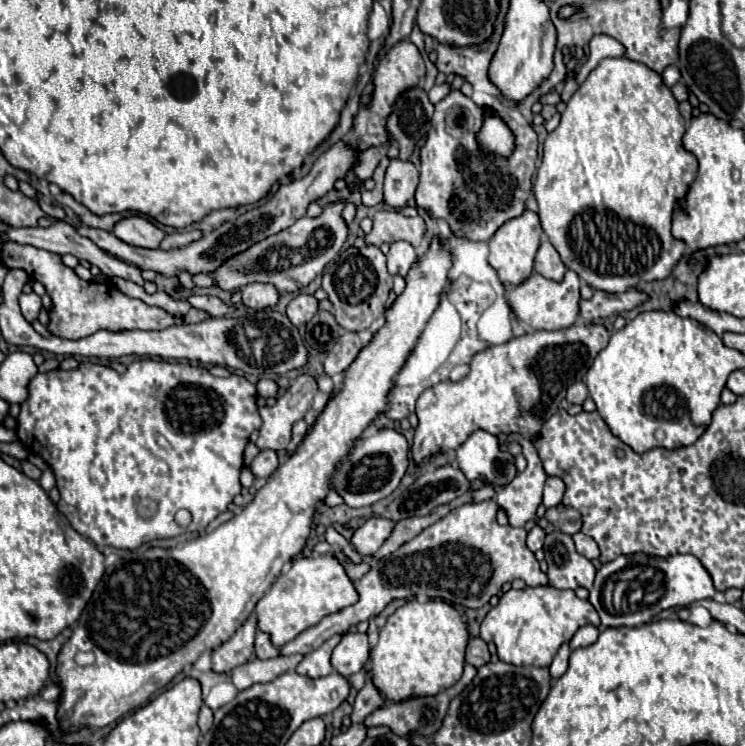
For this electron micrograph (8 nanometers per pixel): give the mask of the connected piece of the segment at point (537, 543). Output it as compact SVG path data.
M534 526L530 532L528 532L528 540L526 540L526 544L528 544L528 548L532 550L532 552L536 552L536 550L540 550L542 548L542 544L544 544L544 530L540 528L540 526Z

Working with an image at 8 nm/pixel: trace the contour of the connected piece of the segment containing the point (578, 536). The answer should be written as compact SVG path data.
M584 532L572 534L572 540L574 540L574 544L576 544L576 550L578 550L582 556L586 556L588 560L596 560L596 558L600 556L600 550L598 550L596 542L594 542L592 538L588 538Z

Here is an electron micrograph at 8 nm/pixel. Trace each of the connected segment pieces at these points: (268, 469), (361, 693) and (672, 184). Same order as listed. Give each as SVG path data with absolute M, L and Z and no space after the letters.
M262 450L250 464L250 470L256 478L268 478L278 466L278 456L274 450Z
M366 680L364 688L358 690L356 694L356 702L354 702L354 712L352 712L352 722L360 724L370 712L374 712L376 708L380 708L384 704L382 694L378 692L378 688L372 684L372 680Z
M604 58L584 80L584 84L574 92L574 96L568 100L566 110L562 112L560 126L548 134L544 140L544 154L542 154L542 164L536 174L536 184L534 184L534 194L538 200L538 216L542 222L542 228L550 240L550 244L558 250L562 262L566 268L574 270L588 286L594 290L604 290L604 292L624 292L636 288L640 282L652 282L652 280L662 280L668 278L672 268L678 264L678 260L686 254L684 242L678 238L672 238L672 214L680 198L688 194L688 186L692 184L692 178L696 178L696 158L684 150L682 146L682 136L684 136L686 124L684 118L678 112L678 102L672 96L670 88L662 82L660 74L650 70L648 66L628 60L628 58Z

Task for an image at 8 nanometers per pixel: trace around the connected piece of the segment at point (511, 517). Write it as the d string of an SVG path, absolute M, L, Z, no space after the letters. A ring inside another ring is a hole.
M516 438L522 446L522 454L528 462L524 472L518 472L508 486L492 486L496 490L496 502L506 510L508 522L512 526L524 526L528 520L534 520L536 508L542 502L542 488L546 474L542 460L536 454L536 448L526 438Z

